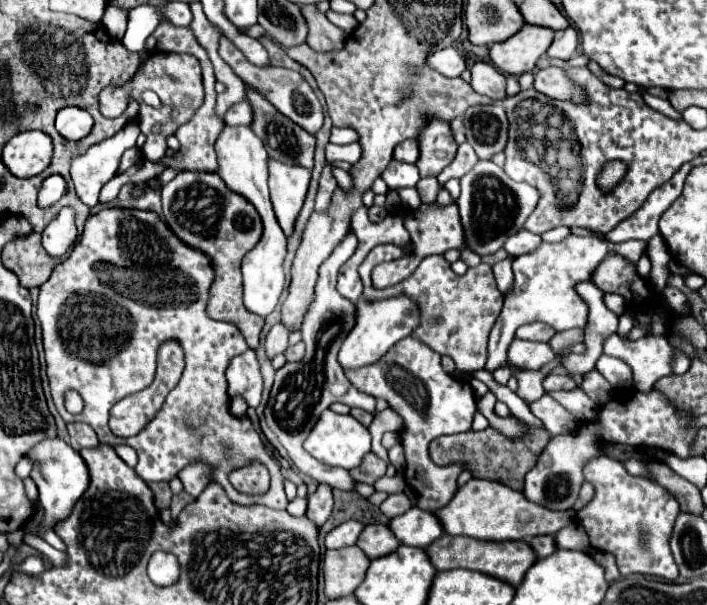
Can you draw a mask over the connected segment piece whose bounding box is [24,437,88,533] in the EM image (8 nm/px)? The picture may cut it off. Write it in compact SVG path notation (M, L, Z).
M52 437L52 439L40 441L40 445L34 445L24 457L28 457L34 463L34 467L30 471L30 477L38 485L38 493L40 493L38 501L46 509L44 511L44 519L40 523L34 523L34 521L28 523L24 533L34 533L34 527L38 527L38 525L44 525L44 527L52 529L54 523L58 523L58 521L62 521L64 517L70 515L74 503L88 489L88 469L86 469L86 463L80 459L78 451L74 451L60 437Z

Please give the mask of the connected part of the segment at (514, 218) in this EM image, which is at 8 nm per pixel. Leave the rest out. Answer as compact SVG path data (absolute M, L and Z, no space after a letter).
M478 161L472 171L460 179L460 189L462 191L456 205L464 225L464 239L468 241L466 249L480 257L496 253L510 235L518 233L540 199L540 193L534 187L512 181L504 169L492 161Z

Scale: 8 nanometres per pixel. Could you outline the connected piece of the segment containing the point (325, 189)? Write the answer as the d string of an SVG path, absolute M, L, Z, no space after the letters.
M328 163L322 171L322 177L320 177L320 185L318 185L318 193L316 193L316 205L314 205L314 211L328 211L330 207L330 201L332 201L332 195L338 187L338 181L334 179L332 175L332 165Z

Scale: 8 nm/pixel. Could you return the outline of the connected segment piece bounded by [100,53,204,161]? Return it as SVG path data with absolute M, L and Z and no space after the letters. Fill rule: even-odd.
M150 53L148 55L148 65L142 65L138 73L132 77L132 81L120 85L120 87L104 87L100 91L100 113L104 117L118 117L124 113L128 97L134 97L140 103L139 127L142 133L148 137L142 155L148 161L158 161L166 153L166 137L174 135L178 125L186 123L188 117L194 115L194 111L202 105L204 99L204 89L202 89L202 75L200 75L200 63L192 55L178 55L178 53ZM146 89L152 89L160 99L162 107L154 109L147 105L142 99L142 93ZM152 127L162 127L158 135L152 133Z

